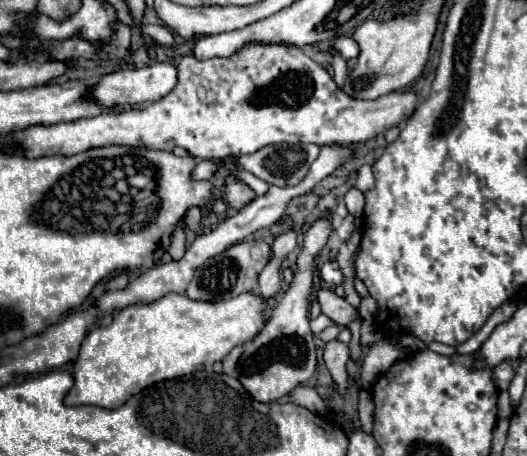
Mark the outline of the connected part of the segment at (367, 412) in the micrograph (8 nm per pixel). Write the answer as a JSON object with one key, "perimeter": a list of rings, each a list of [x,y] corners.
{"perimeter":[[[362,389],[358,395],[358,415],[360,415],[360,423],[364,431],[372,431],[372,423],[374,423],[374,403],[372,403],[372,395],[370,391]]]}

